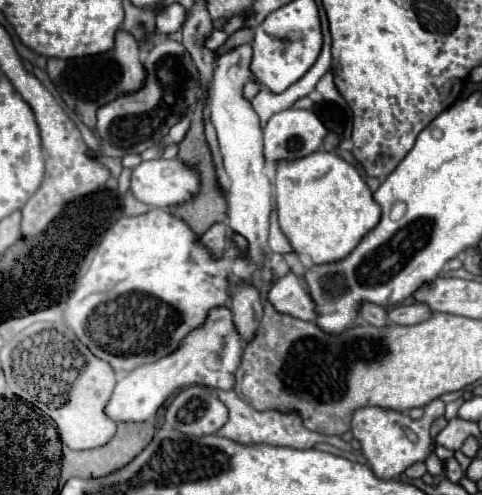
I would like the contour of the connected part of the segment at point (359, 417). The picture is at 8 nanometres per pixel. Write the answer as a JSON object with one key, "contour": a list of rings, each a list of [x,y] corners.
{"contour":[[[437,398],[426,406],[424,416],[420,420],[412,420],[408,414],[402,414],[398,410],[364,406],[352,414],[350,430],[352,430],[354,438],[360,442],[362,452],[364,452],[370,468],[374,470],[374,474],[378,478],[396,478],[410,464],[426,460],[426,456],[430,452],[430,444],[432,444],[430,424],[445,413],[445,408],[444,402]]]}

